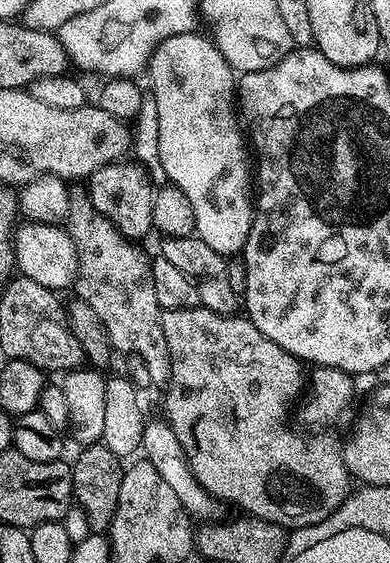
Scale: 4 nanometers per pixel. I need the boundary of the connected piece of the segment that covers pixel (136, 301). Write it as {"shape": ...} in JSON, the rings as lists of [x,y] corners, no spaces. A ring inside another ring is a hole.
{"shape":[[[75,193],[70,198],[65,230],[75,243],[79,258],[79,278],[73,288],[74,294],[97,313],[116,352],[141,357],[149,368],[152,384],[166,384],[171,377],[169,345],[165,345],[165,329],[161,329],[163,311],[157,293],[153,293],[149,255],[97,213],[86,194]]]}

